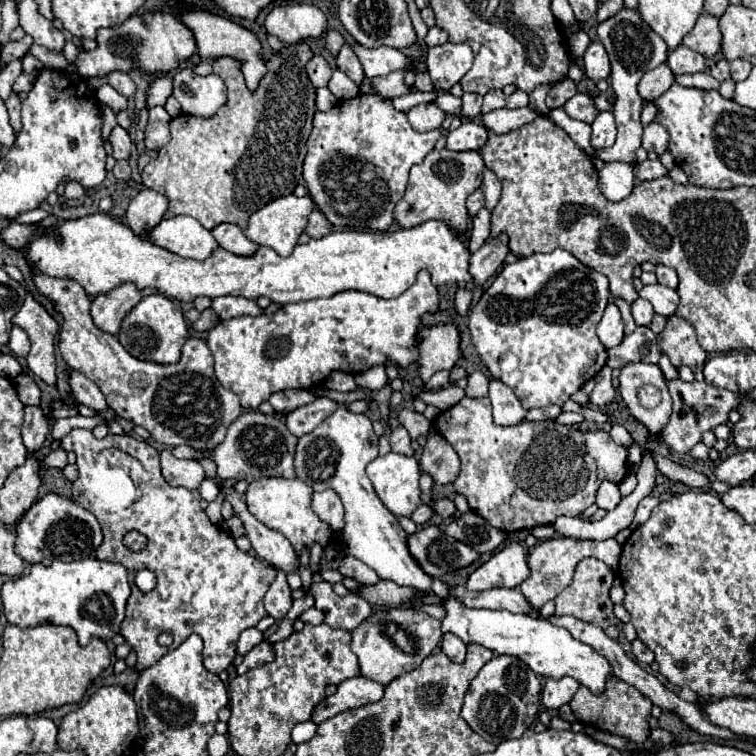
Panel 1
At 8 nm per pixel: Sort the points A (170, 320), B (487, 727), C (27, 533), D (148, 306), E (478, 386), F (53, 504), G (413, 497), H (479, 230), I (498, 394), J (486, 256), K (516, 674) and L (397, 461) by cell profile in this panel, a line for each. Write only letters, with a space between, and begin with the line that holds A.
A D
B K
C F
E
G L
H
I
J

